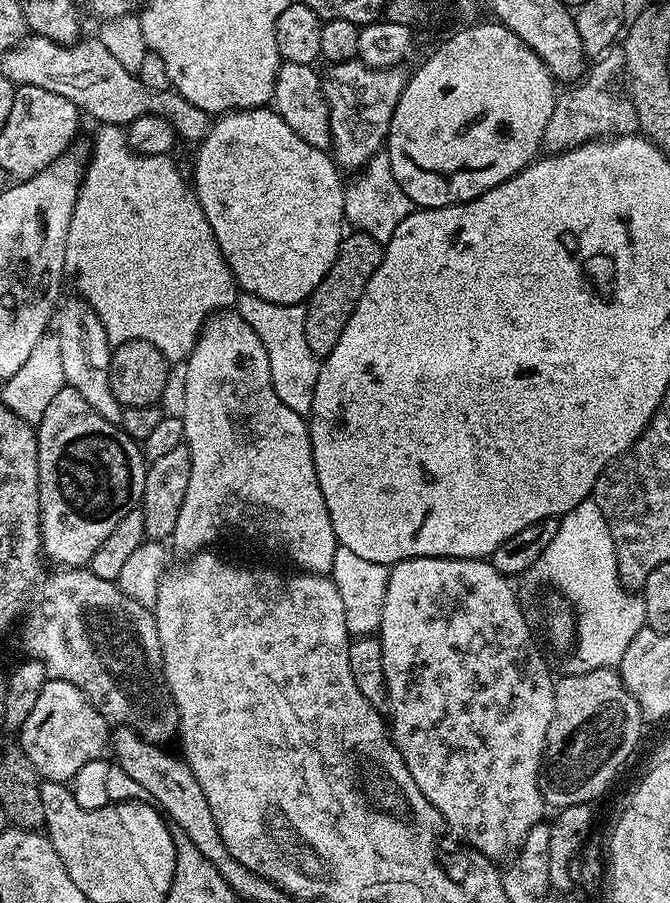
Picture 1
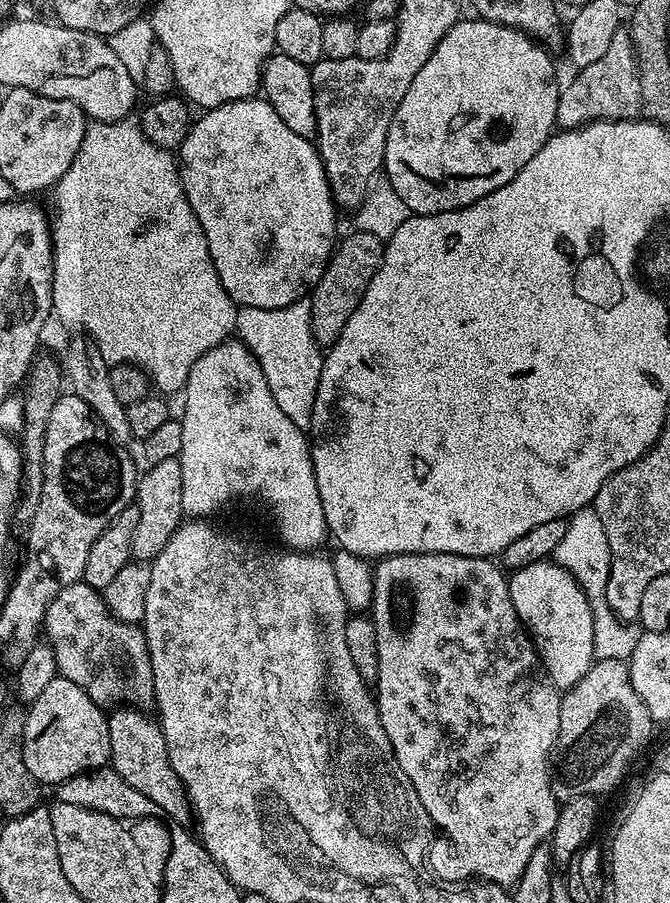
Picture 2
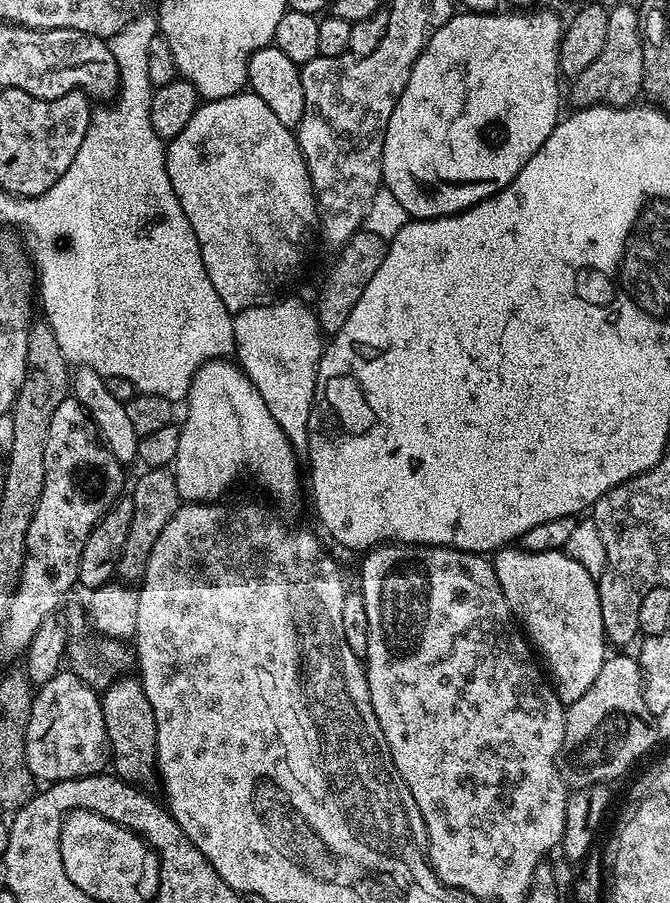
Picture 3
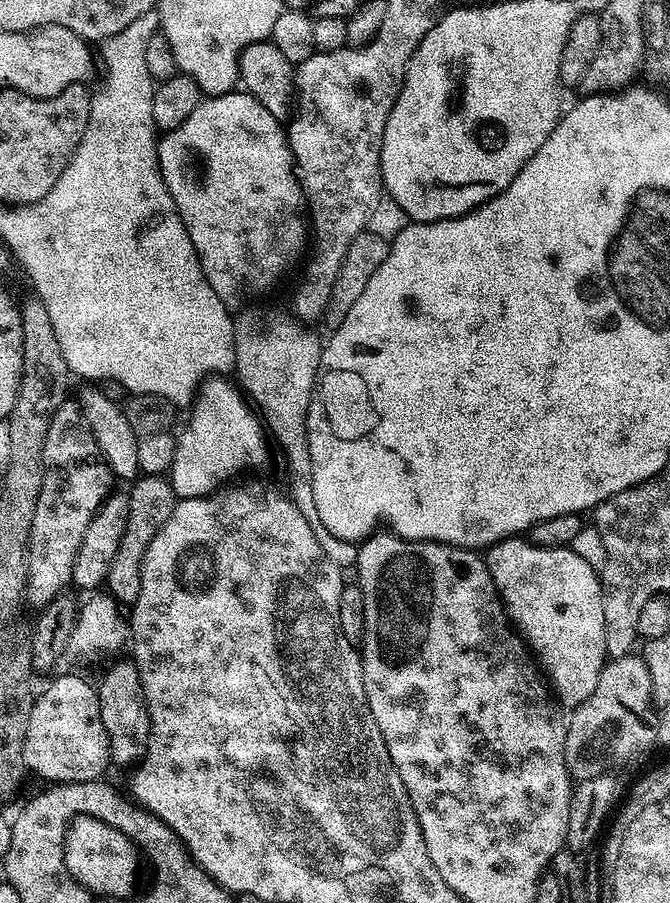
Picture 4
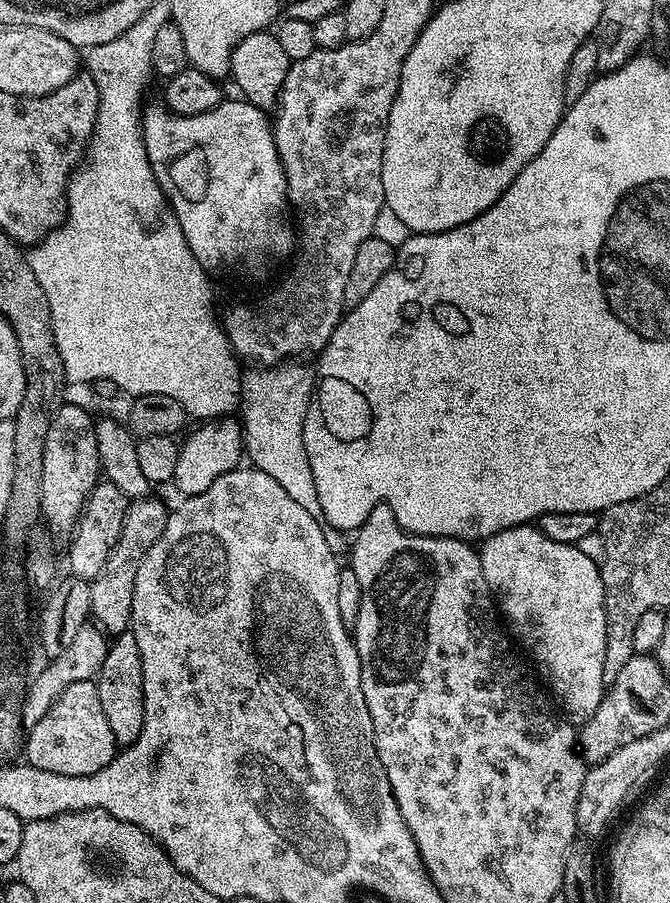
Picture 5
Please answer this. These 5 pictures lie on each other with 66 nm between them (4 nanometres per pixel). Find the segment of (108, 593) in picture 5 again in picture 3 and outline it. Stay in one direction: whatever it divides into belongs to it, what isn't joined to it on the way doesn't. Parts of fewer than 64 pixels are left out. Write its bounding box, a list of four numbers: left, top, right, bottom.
[116,467,182,582]

